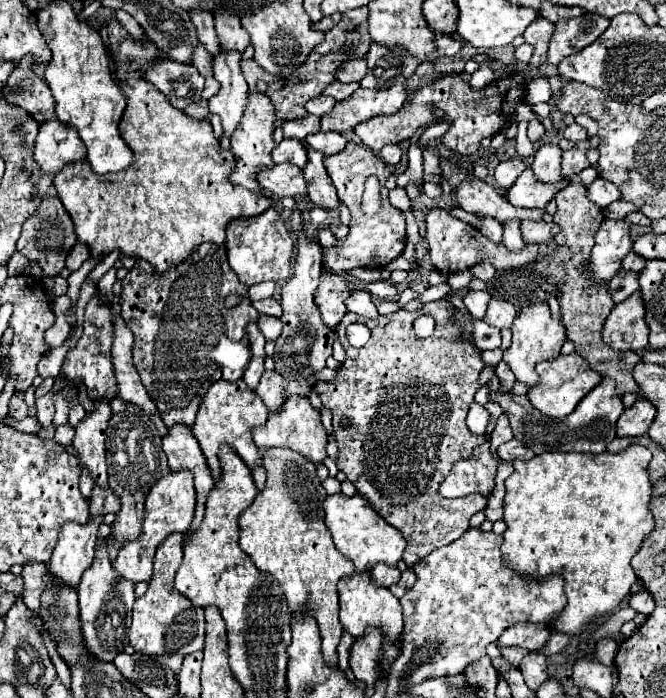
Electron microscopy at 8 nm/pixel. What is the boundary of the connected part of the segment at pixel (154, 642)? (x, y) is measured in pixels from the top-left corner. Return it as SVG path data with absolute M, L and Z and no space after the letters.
M174 532L166 538L154 556L154 574L148 582L148 590L144 596L136 598L130 626L130 646L138 654L146 656L164 656L164 654L180 654L188 656L204 646L204 614L202 608L190 604L186 596L182 596L174 588L174 574L183 560L183 534Z

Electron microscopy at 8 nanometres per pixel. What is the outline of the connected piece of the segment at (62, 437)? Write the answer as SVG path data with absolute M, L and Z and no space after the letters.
M66 424L66 426L58 426L58 428L56 428L56 436L54 436L54 440L56 440L58 444L62 444L64 448L70 446L72 438L74 438L74 428L72 428L72 426Z

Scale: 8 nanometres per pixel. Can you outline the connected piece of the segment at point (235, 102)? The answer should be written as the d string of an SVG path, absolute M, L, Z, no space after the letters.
M220 48L218 56L212 60L214 78L220 82L220 92L208 100L210 112L218 114L222 118L224 138L220 140L222 148L230 148L230 136L236 130L244 106L246 106L246 94L248 84L240 72L240 60L242 52L226 52Z

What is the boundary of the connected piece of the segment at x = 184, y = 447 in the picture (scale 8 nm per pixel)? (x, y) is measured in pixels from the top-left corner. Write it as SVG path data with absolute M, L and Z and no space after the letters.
M176 424L174 428L168 428L168 434L162 438L162 448L168 456L168 464L172 470L192 470L194 472L194 484L196 484L196 514L192 520L192 526L186 534L186 538L192 536L192 532L200 526L204 518L204 504L206 496L214 486L210 468L206 464L206 458L202 456L202 450L198 442L194 440L190 426Z

